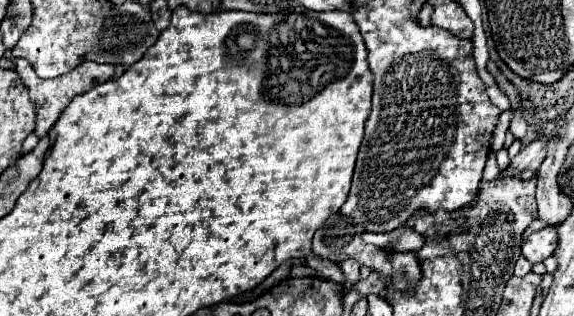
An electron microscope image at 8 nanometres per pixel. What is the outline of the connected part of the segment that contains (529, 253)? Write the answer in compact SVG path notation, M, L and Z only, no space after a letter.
M543 227L541 231L535 231L529 235L529 239L523 243L523 255L531 263L541 263L553 251L557 249L557 229L555 227Z

